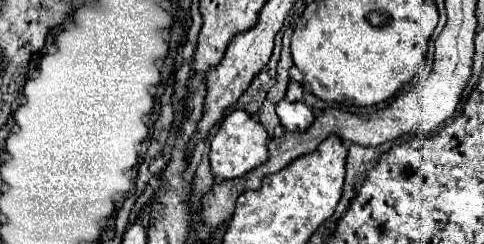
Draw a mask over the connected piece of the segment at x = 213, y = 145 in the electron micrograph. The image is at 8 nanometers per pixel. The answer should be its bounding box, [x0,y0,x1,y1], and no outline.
[210,109,268,179]

